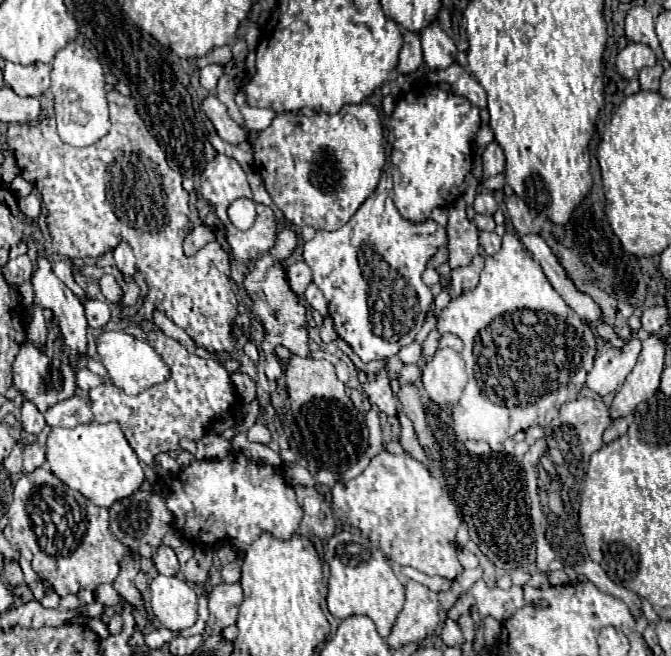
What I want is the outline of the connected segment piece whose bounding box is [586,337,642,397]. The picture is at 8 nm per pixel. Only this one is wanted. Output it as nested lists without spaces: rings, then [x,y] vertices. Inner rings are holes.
[[[597,338],[597,343],[602,347],[595,357],[594,367],[586,377],[586,387],[592,389],[594,393],[606,397],[610,393],[616,393],[628,373],[636,365],[636,357],[642,349],[640,341],[630,341],[622,349],[614,349],[609,343],[601,343]]]

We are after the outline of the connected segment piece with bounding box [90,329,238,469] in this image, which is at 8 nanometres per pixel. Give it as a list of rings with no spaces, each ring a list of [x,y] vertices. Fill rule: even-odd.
[[[160,329],[148,331],[148,341],[168,363],[172,371],[170,379],[162,385],[154,385],[148,391],[142,391],[136,397],[128,397],[114,383],[104,381],[90,391],[90,407],[98,423],[116,419],[122,425],[122,431],[138,459],[154,469],[156,455],[176,451],[180,447],[180,439],[184,437],[200,441],[214,423],[228,419],[238,405],[238,397],[230,373],[220,363],[188,353],[184,345],[164,335]]]

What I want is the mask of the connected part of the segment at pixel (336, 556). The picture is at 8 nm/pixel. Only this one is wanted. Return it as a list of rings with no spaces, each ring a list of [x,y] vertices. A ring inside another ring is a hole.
[[[344,529],[328,541],[326,559],[330,565],[326,597],[328,611],[338,619],[346,619],[350,615],[366,615],[374,621],[378,633],[388,637],[396,615],[404,605],[404,585],[396,579],[384,553],[376,547],[370,547],[368,537],[364,537],[358,529]]]

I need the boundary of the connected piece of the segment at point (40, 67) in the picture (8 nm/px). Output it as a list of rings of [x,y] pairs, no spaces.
[[[6,61],[4,67],[4,83],[14,89],[20,97],[40,97],[50,85],[50,65],[32,63],[32,65],[18,65]]]

